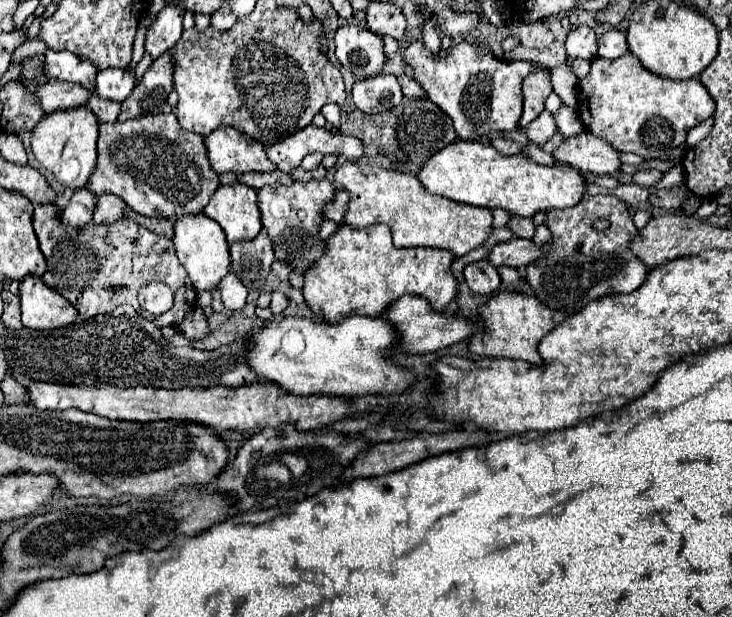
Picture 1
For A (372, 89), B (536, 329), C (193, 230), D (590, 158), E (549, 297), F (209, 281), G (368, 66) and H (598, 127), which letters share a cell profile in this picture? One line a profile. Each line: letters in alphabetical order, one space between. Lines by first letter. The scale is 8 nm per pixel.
A
B
C F
D
E
G
H

